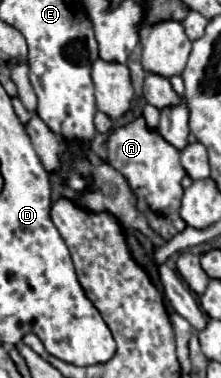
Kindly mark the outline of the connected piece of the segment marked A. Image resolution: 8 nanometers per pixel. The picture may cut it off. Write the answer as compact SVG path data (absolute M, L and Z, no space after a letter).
M142 115L110 131L108 163L130 183L130 189L136 195L136 207L146 217L152 231L156 231L164 241L170 241L186 229L186 221L180 217L180 201L184 195L180 181L186 175L180 165L180 151L170 145L158 129L150 129Z

